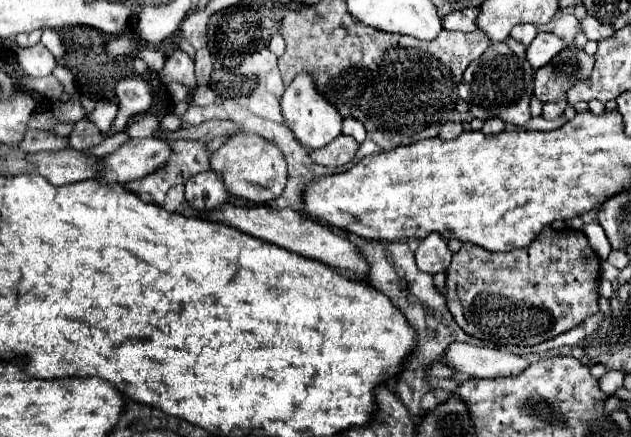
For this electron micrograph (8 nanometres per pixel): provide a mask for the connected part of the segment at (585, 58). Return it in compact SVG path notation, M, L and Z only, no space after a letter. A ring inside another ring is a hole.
M568 47L550 65L536 69L534 95L542 101L542 117L556 119L566 109L566 91L580 79L588 79L594 59L582 49Z

